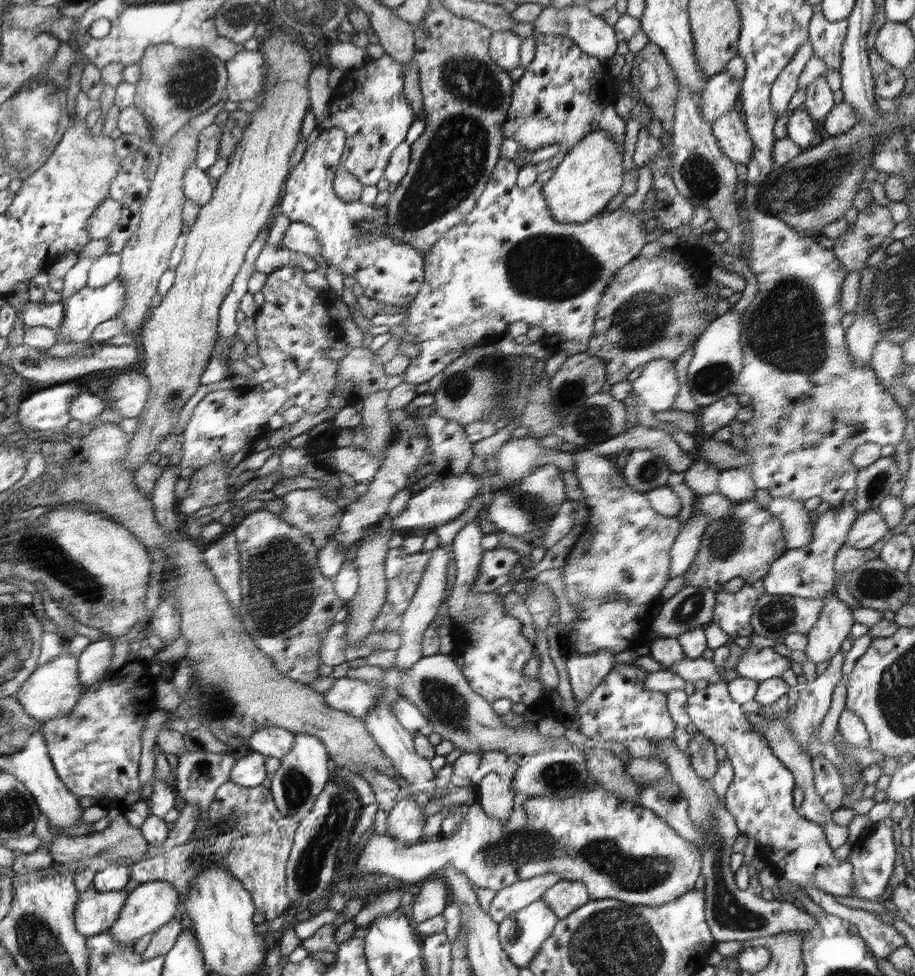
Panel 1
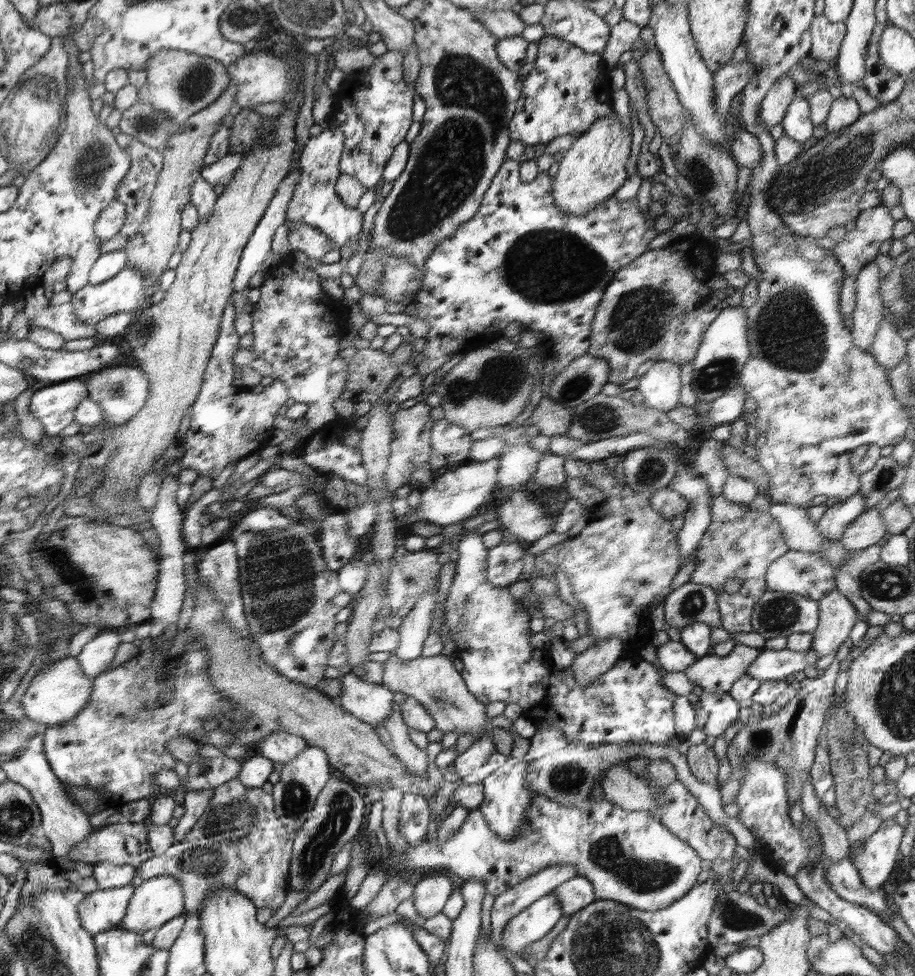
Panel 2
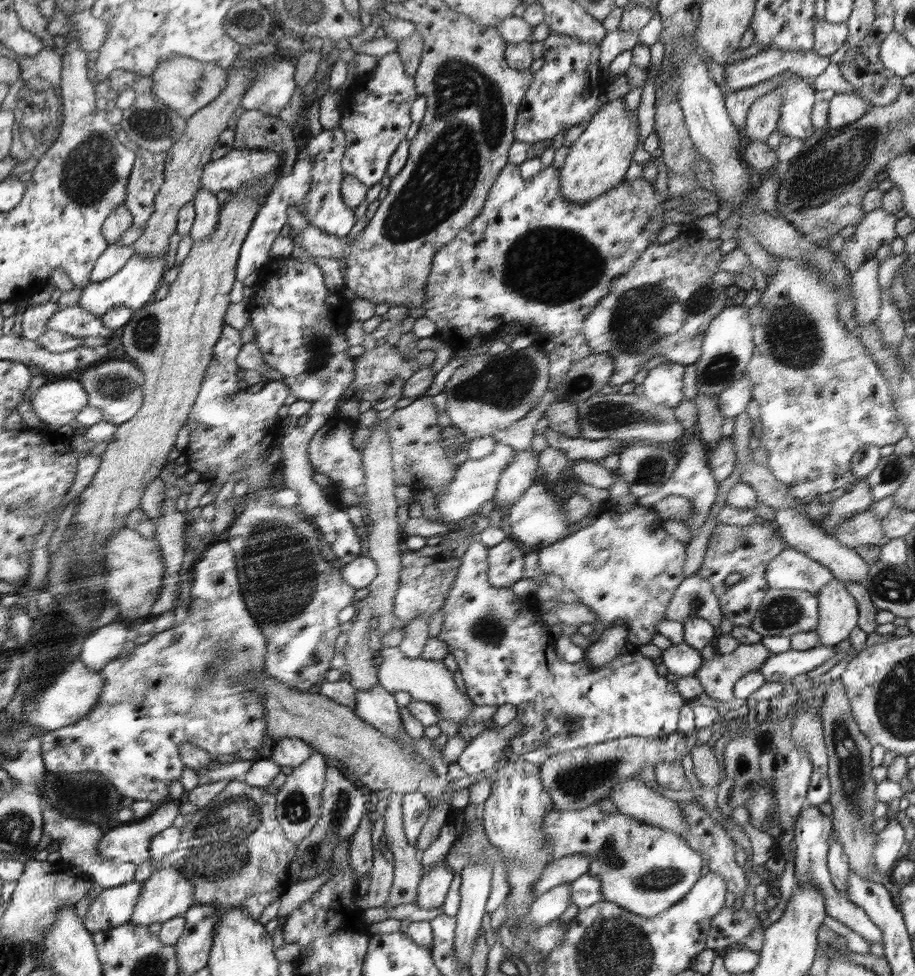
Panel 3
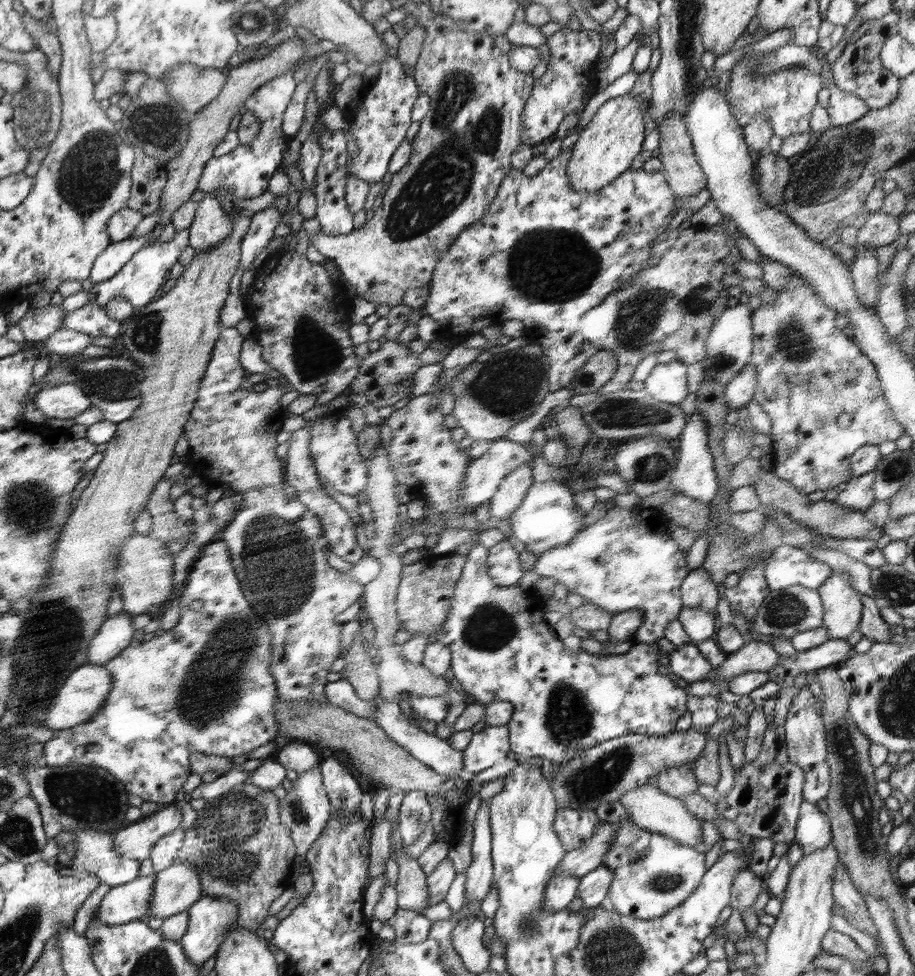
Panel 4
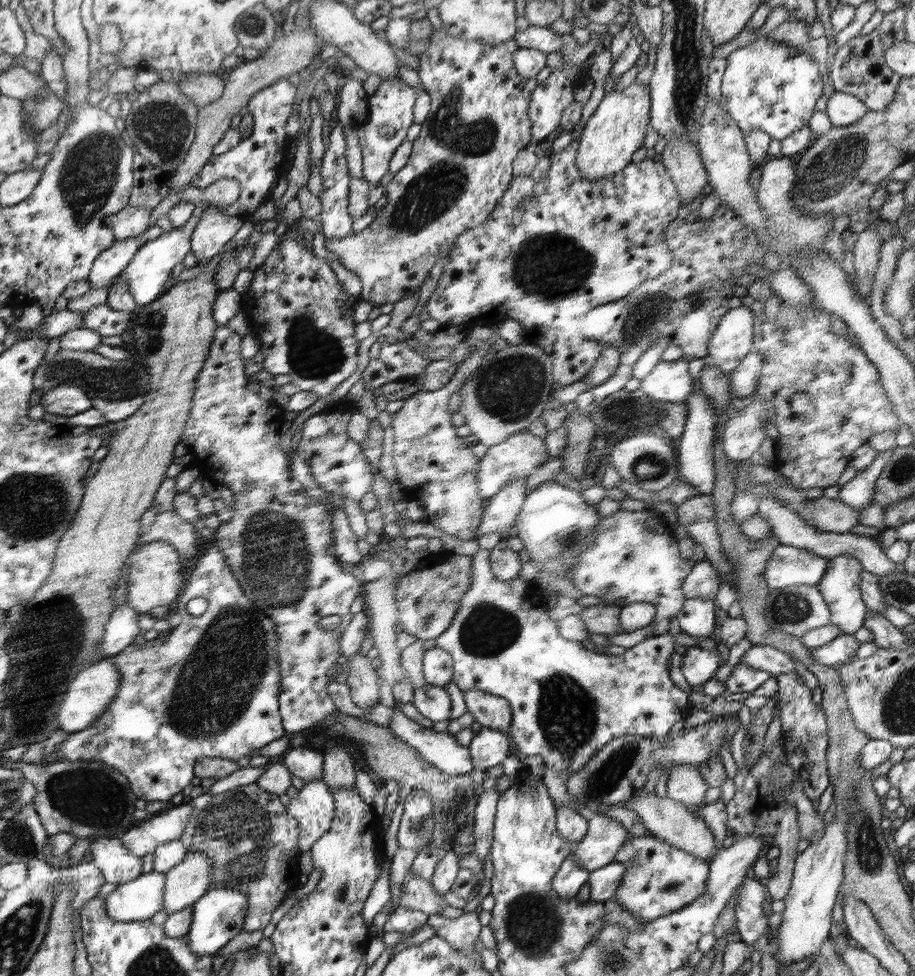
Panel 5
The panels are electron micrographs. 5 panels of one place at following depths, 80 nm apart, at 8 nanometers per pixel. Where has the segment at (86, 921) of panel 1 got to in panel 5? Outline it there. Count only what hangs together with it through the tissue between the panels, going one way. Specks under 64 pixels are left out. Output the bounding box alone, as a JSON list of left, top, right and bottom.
[105,870,165,922]

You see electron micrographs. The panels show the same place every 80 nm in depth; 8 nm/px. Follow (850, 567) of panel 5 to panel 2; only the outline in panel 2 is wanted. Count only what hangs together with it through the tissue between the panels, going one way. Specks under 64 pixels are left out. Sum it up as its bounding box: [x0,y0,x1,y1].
[812,588,859,657]

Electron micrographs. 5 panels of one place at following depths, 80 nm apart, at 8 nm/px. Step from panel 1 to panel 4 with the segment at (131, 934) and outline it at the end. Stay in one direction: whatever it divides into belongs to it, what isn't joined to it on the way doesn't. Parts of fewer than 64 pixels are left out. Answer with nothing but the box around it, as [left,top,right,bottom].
[142,861,203,921]

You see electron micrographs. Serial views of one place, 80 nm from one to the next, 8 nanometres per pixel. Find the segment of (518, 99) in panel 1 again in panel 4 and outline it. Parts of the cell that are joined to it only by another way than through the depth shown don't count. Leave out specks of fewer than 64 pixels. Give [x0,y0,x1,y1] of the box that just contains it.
[522,28,603,145]

